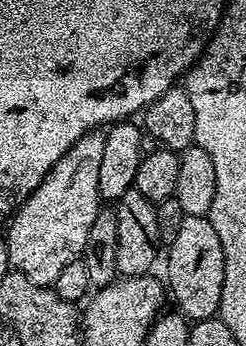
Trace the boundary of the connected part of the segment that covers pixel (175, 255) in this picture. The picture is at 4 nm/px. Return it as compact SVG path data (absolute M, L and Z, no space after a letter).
M184 216L180 230L169 242L170 253L165 253L165 283L169 295L175 300L177 311L187 321L213 320L218 316L220 294L224 294L224 246L220 246L220 234L212 230L212 222L204 216Z

